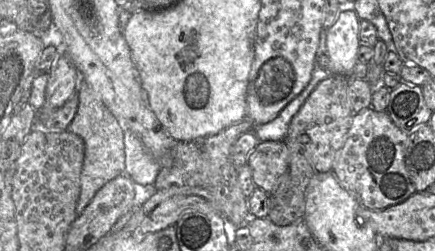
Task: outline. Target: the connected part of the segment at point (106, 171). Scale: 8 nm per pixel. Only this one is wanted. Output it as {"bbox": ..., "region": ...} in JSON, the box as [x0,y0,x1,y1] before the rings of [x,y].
{"bbox":[67,70,125,216],"region":[[[78,70],[75,90],[78,92],[79,104],[76,115],[67,130],[80,136],[85,144],[84,163],[80,179],[81,191],[76,206],[76,214],[79,216],[107,182],[125,174],[125,150],[124,132],[118,121]]]}

